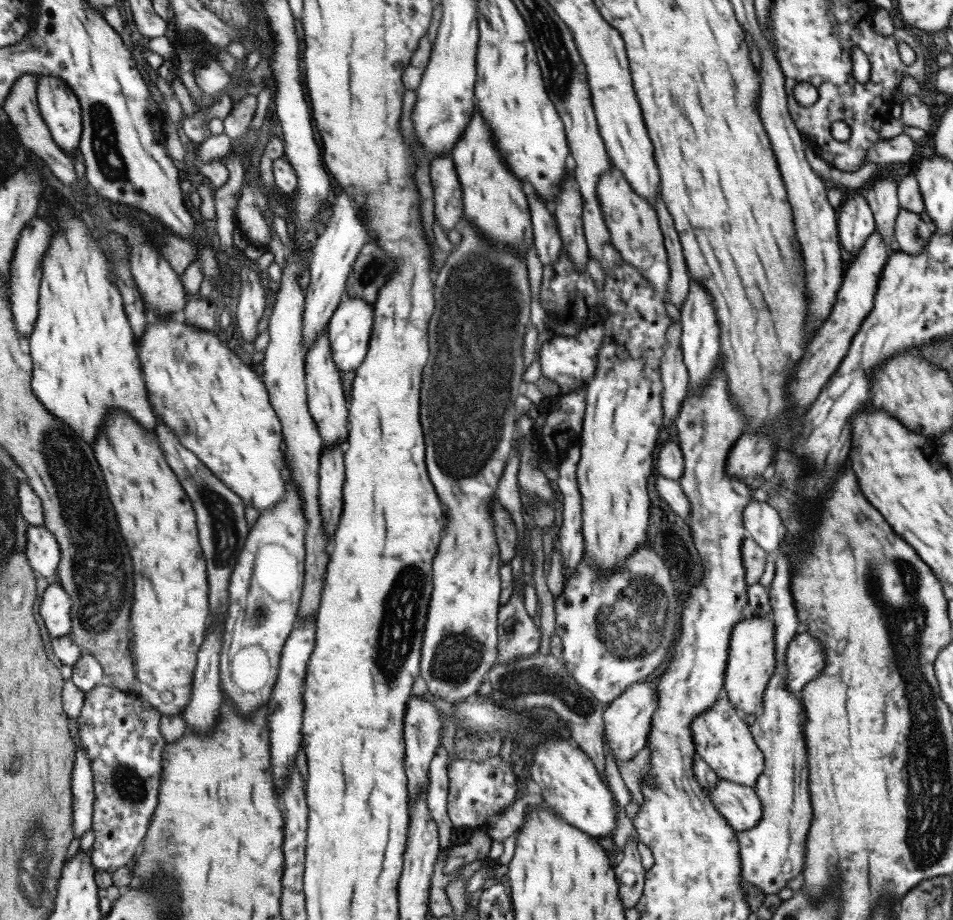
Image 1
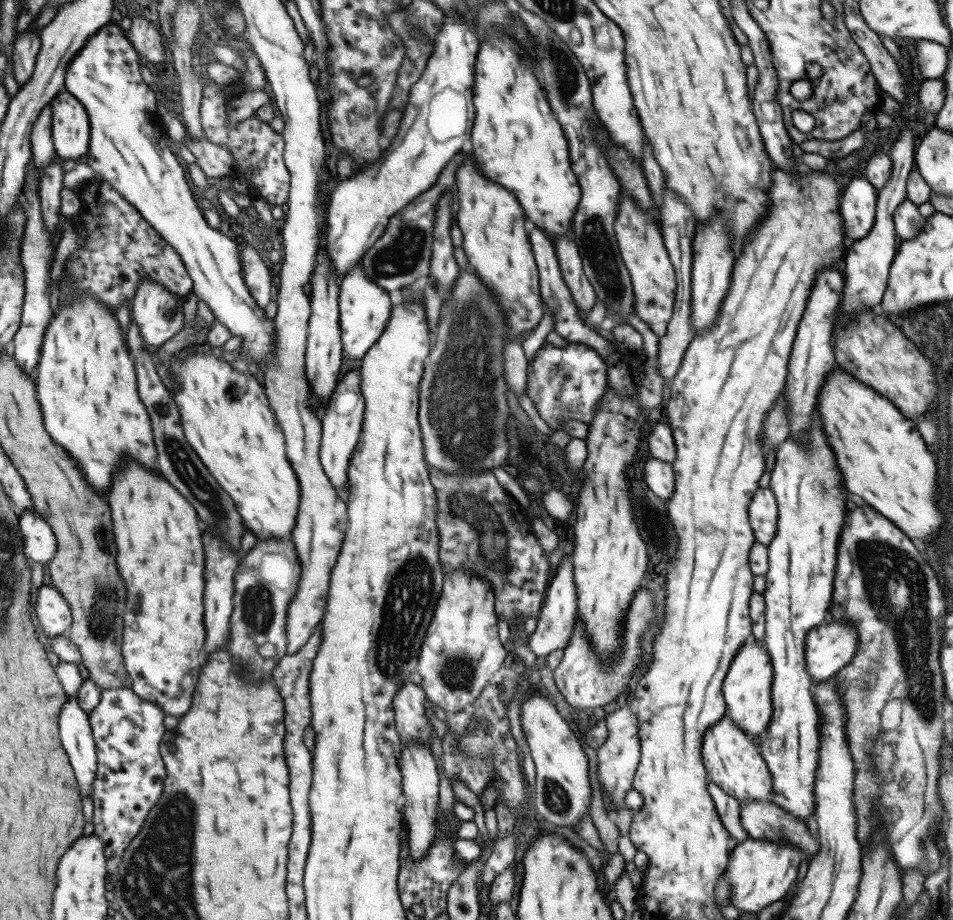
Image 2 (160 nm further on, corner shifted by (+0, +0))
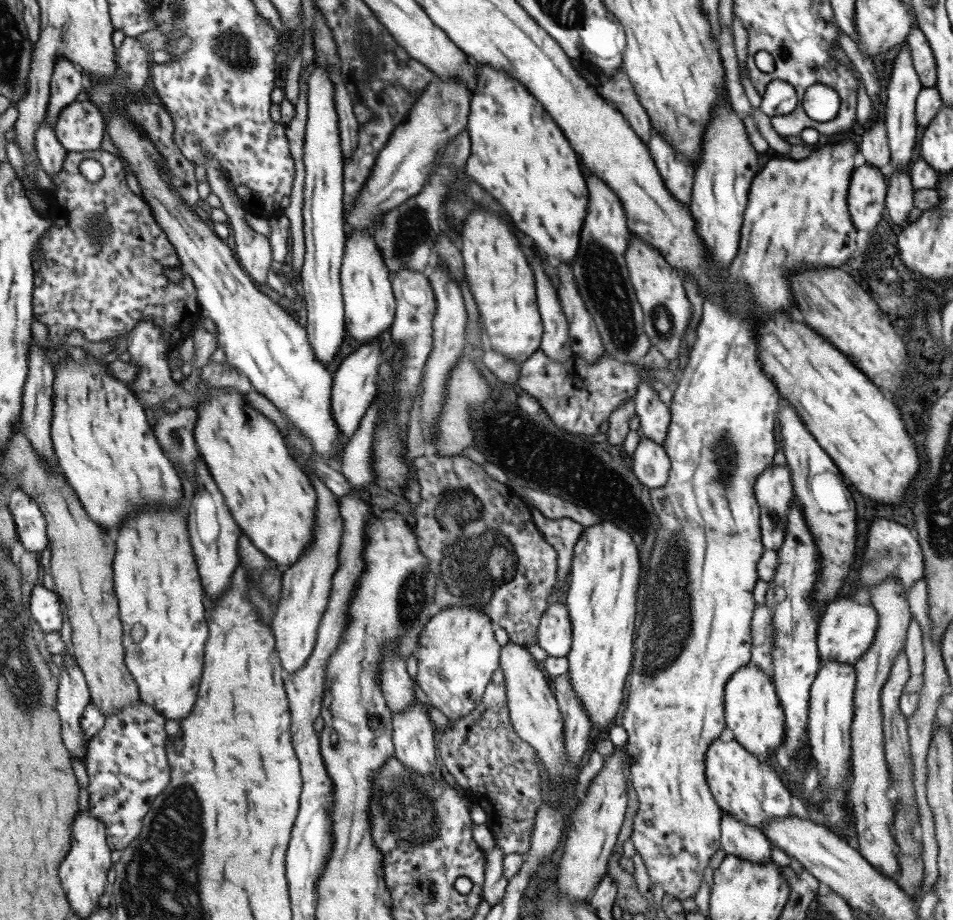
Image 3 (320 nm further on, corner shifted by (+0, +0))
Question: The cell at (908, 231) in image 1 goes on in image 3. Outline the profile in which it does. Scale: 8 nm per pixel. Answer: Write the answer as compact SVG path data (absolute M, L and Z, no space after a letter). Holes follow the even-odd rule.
M893 171L886 182L885 215L899 228L909 223L914 188L905 171Z

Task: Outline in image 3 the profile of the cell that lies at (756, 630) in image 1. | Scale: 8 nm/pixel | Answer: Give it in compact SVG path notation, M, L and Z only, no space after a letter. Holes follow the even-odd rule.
M748 662L736 670L723 689L724 721L732 730L733 740L758 759L774 758L775 750L784 739L784 714L774 692L771 678Z

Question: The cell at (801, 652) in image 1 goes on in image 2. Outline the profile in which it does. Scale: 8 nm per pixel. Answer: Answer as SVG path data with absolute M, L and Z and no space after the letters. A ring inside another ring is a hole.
M847 619L824 620L805 635L805 670L813 682L836 674L852 661L858 645L857 630Z

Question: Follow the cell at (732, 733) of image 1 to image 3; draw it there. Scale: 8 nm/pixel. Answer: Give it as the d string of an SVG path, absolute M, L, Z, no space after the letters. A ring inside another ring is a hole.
M717 738L711 742L704 758L704 775L718 808L759 831L772 818L791 815L791 795L783 778L733 739L723 742Z

